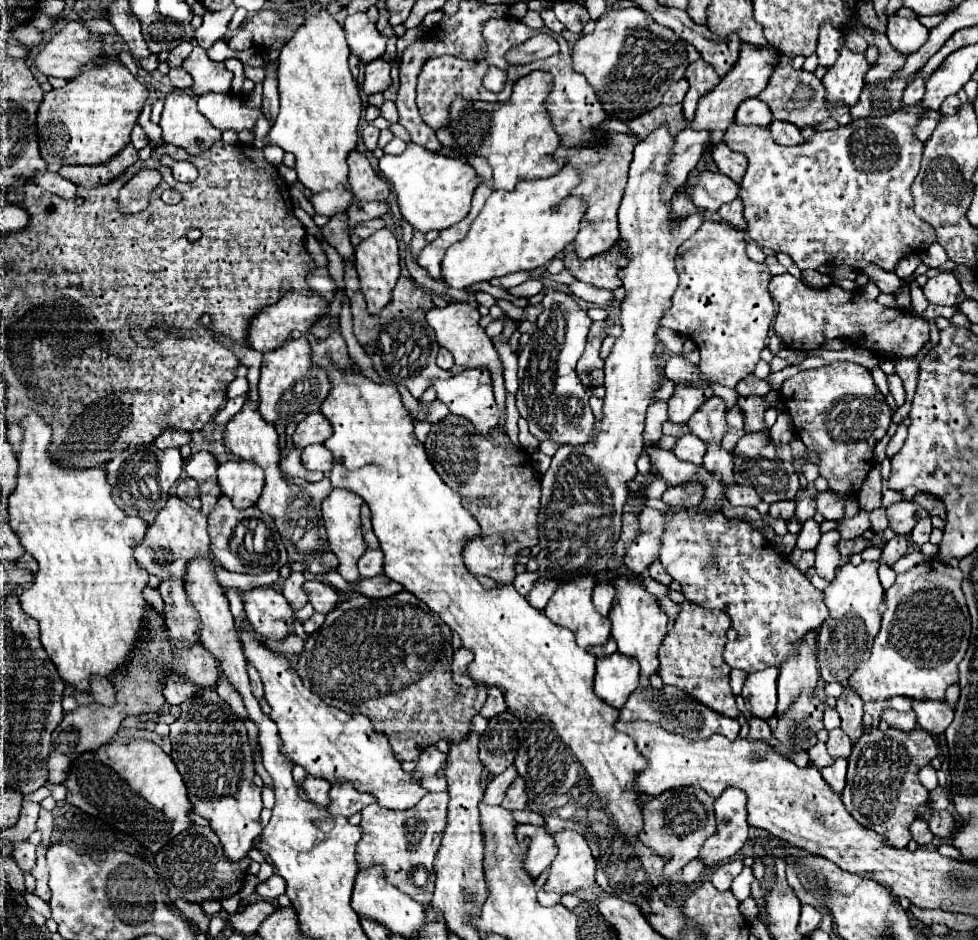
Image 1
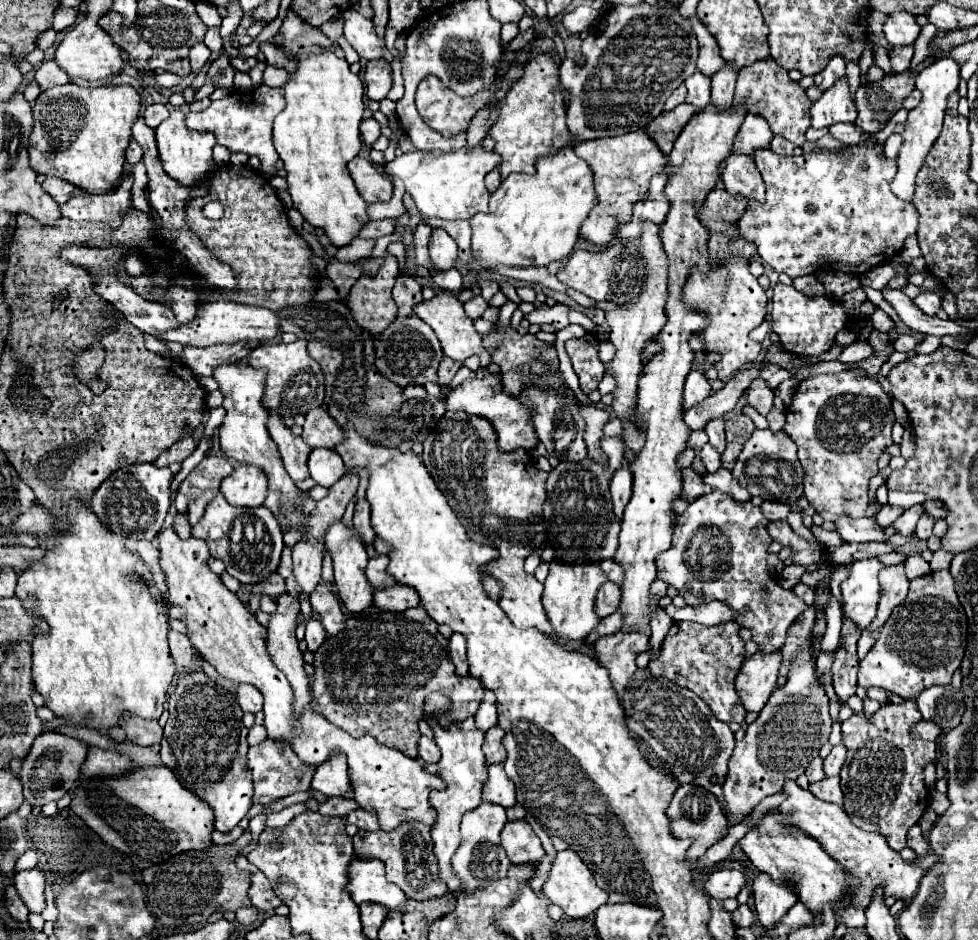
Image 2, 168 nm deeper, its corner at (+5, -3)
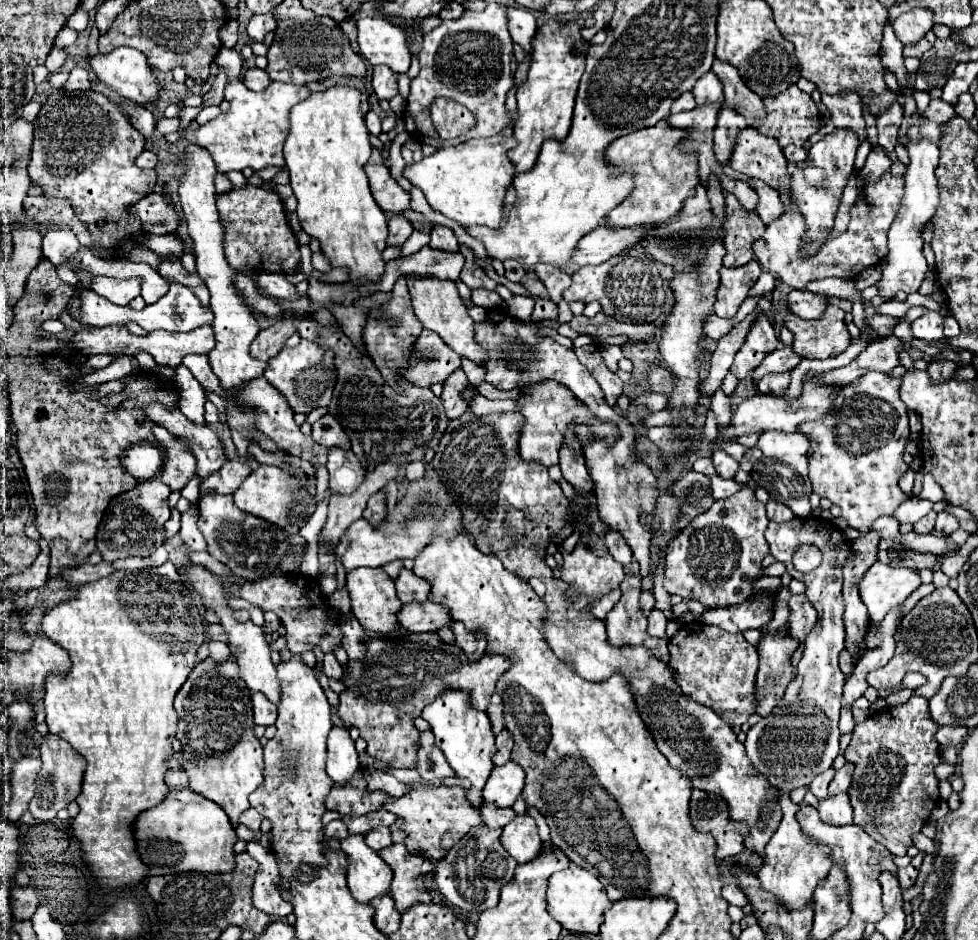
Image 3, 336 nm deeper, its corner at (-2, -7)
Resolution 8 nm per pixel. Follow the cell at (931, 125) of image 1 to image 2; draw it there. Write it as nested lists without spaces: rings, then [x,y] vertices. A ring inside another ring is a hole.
[[[893,134],[893,136],[889,136],[887,142],[885,142],[885,156],[889,156],[889,158],[897,158],[897,152],[899,152],[901,144],[903,144],[901,134]]]

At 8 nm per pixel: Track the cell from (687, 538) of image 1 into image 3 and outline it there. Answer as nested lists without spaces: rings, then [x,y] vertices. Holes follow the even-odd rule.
[[[742,486],[736,494],[726,500],[716,500],[710,510],[696,516],[684,530],[676,534],[666,552],[666,578],[664,588],[670,594],[678,594],[684,600],[698,600],[704,606],[736,606],[752,596],[756,574],[762,572],[762,558],[768,554],[764,530],[768,526],[766,508],[756,500],[752,486]]]

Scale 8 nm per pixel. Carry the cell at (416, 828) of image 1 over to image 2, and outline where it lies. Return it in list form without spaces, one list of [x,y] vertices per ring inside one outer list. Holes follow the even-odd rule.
[[[405,822],[399,824],[395,830],[359,830],[353,836],[355,854],[359,858],[377,858],[387,868],[387,880],[397,884],[407,898],[413,900],[429,900],[445,894],[445,884],[437,880],[437,858],[433,856],[433,840],[429,834],[429,826],[423,822]]]

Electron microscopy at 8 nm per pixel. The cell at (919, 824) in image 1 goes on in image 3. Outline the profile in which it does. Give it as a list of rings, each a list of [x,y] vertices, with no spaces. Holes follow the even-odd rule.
[[[918,832],[918,834],[914,836],[914,846],[916,846],[920,852],[924,852],[924,854],[934,854],[934,852],[936,852],[934,840],[930,840],[930,838],[924,836],[922,832]]]

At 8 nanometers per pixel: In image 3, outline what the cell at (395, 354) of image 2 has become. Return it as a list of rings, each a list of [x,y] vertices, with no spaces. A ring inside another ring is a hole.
[[[424,330],[414,344],[410,368],[400,374],[410,384],[430,388],[436,382],[444,382],[456,368],[460,368],[460,356],[436,332]]]

